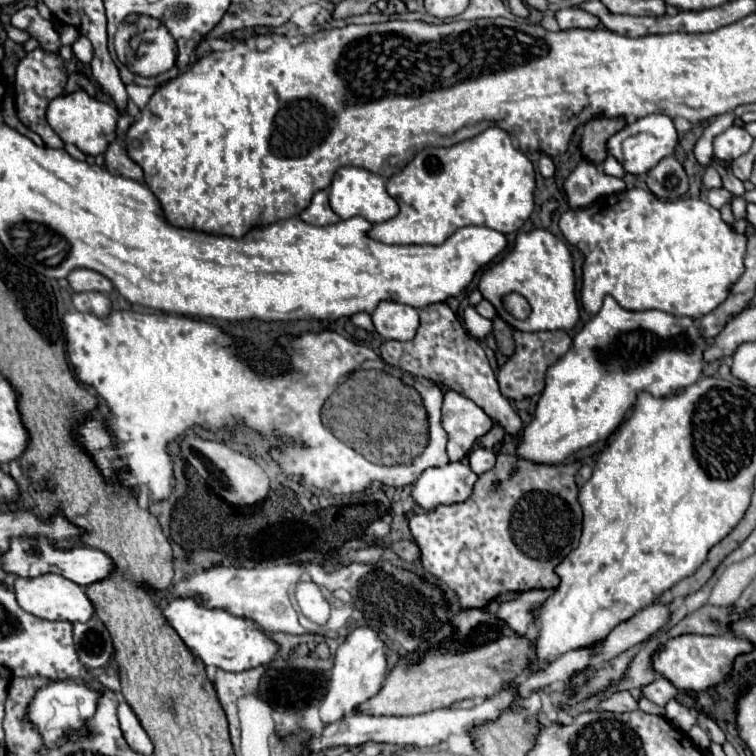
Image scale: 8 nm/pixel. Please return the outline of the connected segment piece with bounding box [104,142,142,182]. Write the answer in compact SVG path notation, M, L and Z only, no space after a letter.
M110 142L108 150L104 152L104 158L106 158L106 170L110 174L142 182L142 168L128 158L126 150L118 142Z

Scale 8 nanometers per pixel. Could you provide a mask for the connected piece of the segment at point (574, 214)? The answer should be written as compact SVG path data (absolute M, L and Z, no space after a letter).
M634 188L634 190L624 190L622 194L612 194L612 196L604 196L600 200L596 200L594 204L582 208L582 210L568 210L560 216L560 230L564 234L564 238L574 244L576 248L580 248L584 252L584 263L582 266L582 306L588 314L598 314L598 310L602 308L602 302L604 302L604 296L614 296L616 302L626 308L626 310L662 310L662 312L668 312L668 314L680 314L680 316L690 316L694 320L700 320L704 314L708 314L710 310L714 310L716 306L720 306L732 284L742 276L744 272L744 256L746 256L746 234L738 234L734 232L732 226L728 226L722 216L720 216L720 210L712 208L706 200L702 198L680 198L680 200L674 200L674 202L664 202L664 200L658 200L650 190L640 190L640 188Z

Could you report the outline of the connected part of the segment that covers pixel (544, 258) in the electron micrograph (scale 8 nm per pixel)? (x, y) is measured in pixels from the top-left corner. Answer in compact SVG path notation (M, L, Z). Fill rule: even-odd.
M532 230L526 234L518 234L514 248L510 254L488 268L478 284L482 296L492 302L498 316L504 318L512 328L522 332L540 332L540 330L566 330L570 332L580 318L578 300L574 294L574 270L572 270L572 256L566 244L550 234L548 230ZM506 294L520 294L528 300L532 312L526 320L516 320L504 306L502 298Z

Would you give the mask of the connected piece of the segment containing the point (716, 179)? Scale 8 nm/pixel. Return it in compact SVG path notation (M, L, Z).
M708 166L708 168L704 170L702 184L704 184L706 188L718 188L718 186L722 186L722 182L720 182L720 176L718 176L718 172L716 172L712 166Z

